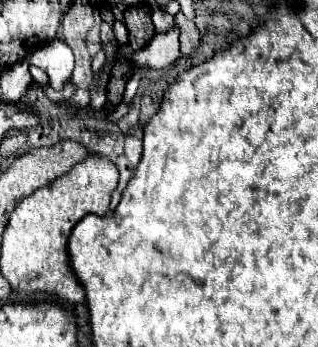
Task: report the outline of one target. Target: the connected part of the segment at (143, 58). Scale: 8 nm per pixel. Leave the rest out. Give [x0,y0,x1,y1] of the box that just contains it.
[137,29,179,69]

